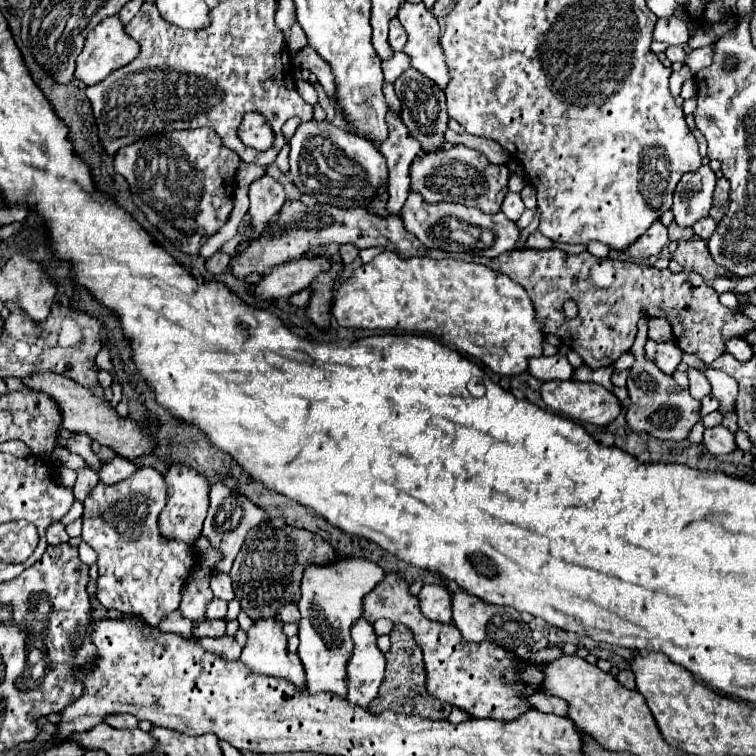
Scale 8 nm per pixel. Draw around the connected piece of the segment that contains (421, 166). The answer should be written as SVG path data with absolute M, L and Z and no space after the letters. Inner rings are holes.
M465 145L451 149L439 149L439 153L421 153L411 163L411 189L419 193L427 203L463 203L477 207L483 213L499 213L501 203L507 195L509 169L507 165L493 165L487 157Z

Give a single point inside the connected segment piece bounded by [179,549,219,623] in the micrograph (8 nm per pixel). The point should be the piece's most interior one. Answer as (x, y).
(196, 594)

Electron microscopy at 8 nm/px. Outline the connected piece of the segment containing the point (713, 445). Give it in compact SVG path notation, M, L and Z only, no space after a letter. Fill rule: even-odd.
M723 425L705 429L703 445L707 447L707 451L711 455L727 455L727 453L733 453L737 449L735 435L727 427L723 427Z

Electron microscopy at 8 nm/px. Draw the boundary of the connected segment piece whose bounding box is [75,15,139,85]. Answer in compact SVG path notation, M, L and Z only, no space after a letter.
M109 17L109 19L103 19L85 39L85 47L81 51L81 55L77 57L77 63L79 63L79 69L75 71L75 79L79 77L81 83L85 85L95 85L99 81L103 81L111 71L127 65L131 59L135 59L139 55L139 45L125 35L123 31L123 23L119 21L119 17Z

